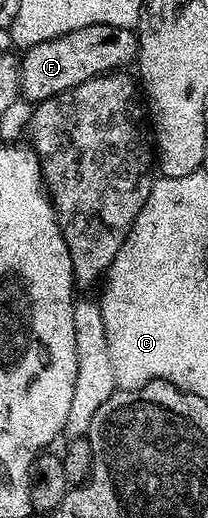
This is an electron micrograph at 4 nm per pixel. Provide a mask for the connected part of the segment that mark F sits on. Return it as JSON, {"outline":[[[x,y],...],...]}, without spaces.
{"outline":[[[109,24],[83,27],[60,38],[29,46],[19,64],[21,68],[20,95],[24,99],[28,98],[31,104],[38,104],[77,84],[85,84],[85,80],[95,78],[98,74],[122,71],[130,62],[132,65],[138,59],[139,47],[139,40],[134,29],[113,27]]]}

